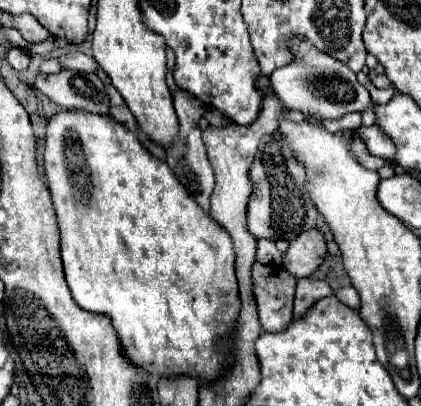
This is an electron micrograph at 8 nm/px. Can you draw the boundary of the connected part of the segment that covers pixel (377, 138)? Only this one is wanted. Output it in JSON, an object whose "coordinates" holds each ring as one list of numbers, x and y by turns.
{"coordinates":[[360,125,356,129,358,137,366,143,368,151,376,157,384,157,384,159,394,159,394,153,396,153,396,147,392,143,392,139,378,127,378,125,370,125,370,127,364,127]]}

